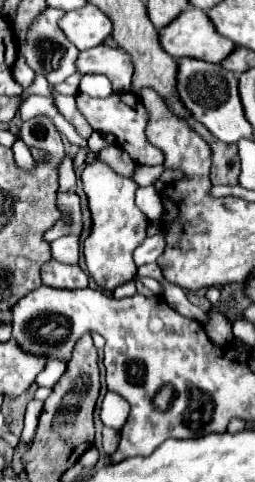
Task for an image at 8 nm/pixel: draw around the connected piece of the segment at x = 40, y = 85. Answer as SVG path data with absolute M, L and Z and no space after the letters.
M36 74L32 85L25 89L21 96L25 100L26 96L32 94L32 92L51 98L55 105L55 100L50 91L50 84L43 75Z

